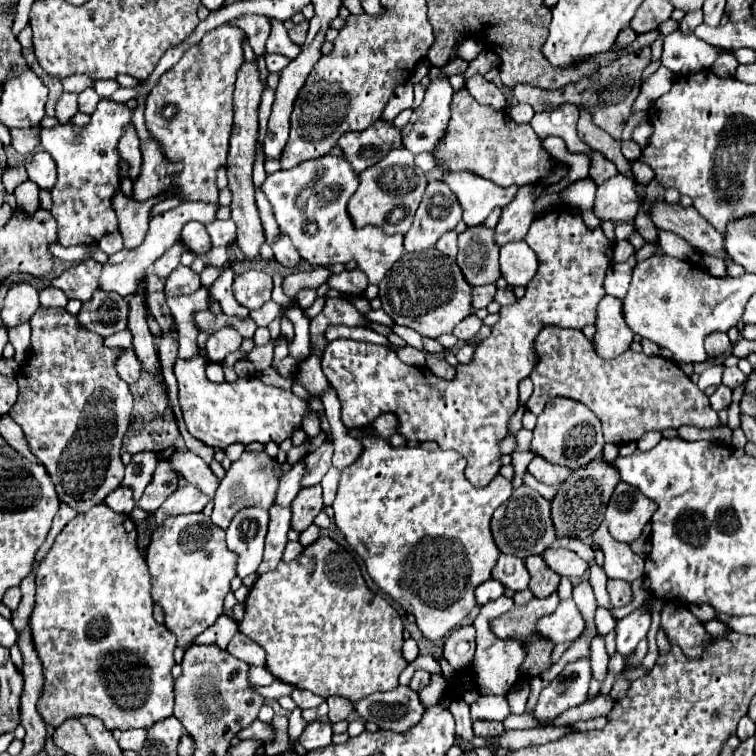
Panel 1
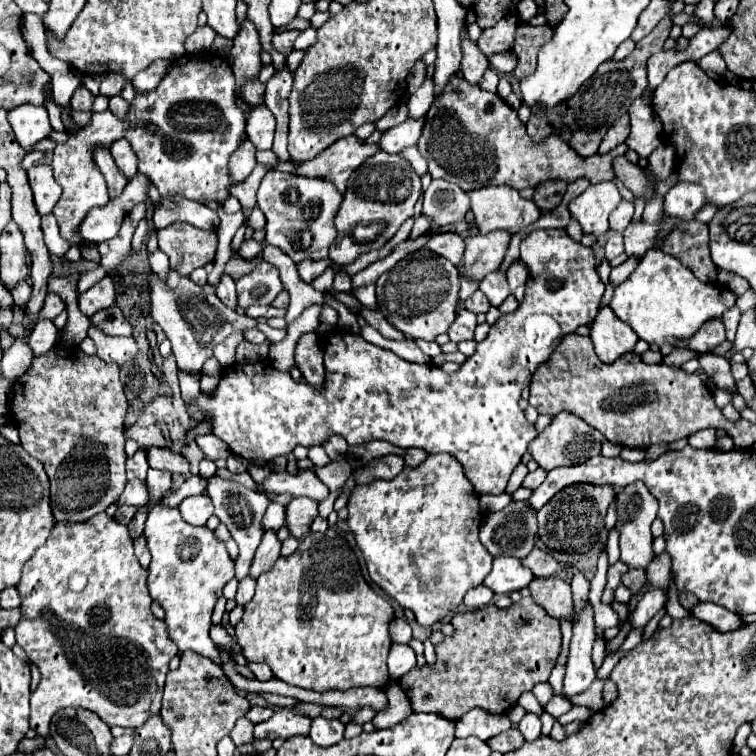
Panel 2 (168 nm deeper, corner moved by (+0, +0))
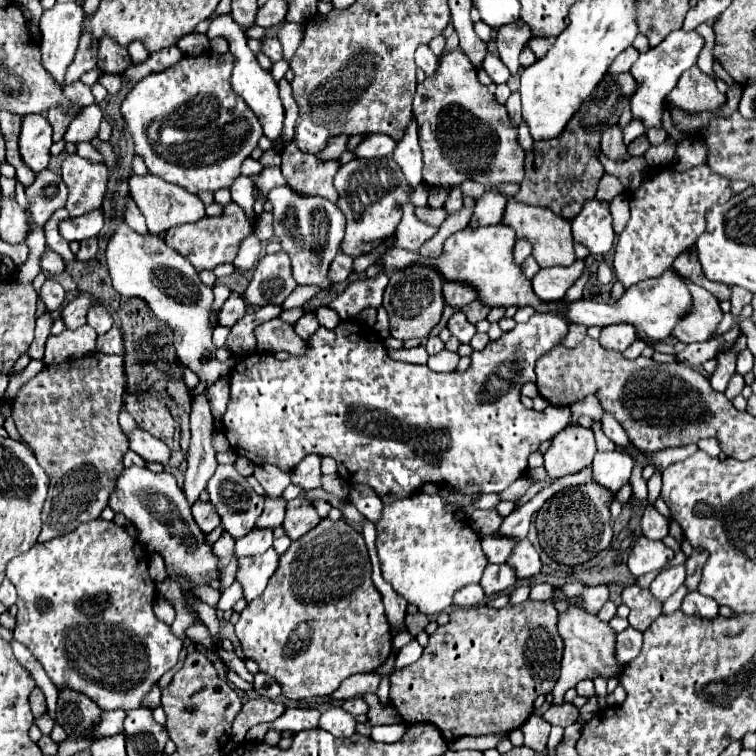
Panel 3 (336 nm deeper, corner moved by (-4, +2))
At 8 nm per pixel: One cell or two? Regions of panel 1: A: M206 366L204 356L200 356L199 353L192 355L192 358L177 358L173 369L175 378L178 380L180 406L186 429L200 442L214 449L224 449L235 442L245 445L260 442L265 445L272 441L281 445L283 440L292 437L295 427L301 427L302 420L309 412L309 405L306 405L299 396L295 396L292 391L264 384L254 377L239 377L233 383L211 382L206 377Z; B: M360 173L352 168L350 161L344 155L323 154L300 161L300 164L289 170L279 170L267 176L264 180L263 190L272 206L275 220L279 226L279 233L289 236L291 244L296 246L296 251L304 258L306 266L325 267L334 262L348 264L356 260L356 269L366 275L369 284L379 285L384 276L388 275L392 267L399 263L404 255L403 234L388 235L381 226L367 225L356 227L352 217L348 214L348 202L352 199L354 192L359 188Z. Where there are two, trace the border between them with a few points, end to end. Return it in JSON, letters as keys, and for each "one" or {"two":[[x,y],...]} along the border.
{"A":"one","B":"one"}

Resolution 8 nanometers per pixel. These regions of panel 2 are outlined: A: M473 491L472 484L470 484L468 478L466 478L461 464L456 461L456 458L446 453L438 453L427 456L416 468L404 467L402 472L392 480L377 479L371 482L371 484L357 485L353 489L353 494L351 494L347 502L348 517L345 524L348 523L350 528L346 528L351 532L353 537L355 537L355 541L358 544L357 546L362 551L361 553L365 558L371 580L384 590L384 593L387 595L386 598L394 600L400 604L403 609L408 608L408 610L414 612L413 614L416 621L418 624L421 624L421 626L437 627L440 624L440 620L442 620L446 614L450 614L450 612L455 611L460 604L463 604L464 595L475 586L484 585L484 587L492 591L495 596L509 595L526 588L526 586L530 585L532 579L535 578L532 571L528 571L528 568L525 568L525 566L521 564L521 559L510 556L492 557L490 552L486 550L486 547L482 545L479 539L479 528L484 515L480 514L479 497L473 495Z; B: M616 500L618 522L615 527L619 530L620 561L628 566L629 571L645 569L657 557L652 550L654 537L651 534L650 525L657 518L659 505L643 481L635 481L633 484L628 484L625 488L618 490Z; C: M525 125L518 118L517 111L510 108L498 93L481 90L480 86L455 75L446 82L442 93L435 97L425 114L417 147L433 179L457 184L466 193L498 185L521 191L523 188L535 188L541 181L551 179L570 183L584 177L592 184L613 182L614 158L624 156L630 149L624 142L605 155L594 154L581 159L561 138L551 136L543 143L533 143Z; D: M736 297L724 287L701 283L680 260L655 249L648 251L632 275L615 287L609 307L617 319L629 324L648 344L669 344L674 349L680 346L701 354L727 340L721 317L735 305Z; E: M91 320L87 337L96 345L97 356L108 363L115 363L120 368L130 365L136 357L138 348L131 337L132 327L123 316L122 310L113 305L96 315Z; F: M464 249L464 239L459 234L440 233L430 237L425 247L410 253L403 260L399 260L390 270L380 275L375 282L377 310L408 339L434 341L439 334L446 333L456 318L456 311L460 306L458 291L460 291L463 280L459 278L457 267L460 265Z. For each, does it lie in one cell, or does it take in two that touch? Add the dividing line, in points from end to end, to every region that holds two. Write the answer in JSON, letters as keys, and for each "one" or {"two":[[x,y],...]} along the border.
{"A":{"two":[[493,557],[491,568],[483,578],[483,584]]},"B":"one","C":"one","D":{"two":[[720,318],[708,319],[680,345]]},"E":{"two":[[91,325],[96,325],[109,335],[130,337]]},"F":{"two":[[424,247],[441,255],[456,267]]}}

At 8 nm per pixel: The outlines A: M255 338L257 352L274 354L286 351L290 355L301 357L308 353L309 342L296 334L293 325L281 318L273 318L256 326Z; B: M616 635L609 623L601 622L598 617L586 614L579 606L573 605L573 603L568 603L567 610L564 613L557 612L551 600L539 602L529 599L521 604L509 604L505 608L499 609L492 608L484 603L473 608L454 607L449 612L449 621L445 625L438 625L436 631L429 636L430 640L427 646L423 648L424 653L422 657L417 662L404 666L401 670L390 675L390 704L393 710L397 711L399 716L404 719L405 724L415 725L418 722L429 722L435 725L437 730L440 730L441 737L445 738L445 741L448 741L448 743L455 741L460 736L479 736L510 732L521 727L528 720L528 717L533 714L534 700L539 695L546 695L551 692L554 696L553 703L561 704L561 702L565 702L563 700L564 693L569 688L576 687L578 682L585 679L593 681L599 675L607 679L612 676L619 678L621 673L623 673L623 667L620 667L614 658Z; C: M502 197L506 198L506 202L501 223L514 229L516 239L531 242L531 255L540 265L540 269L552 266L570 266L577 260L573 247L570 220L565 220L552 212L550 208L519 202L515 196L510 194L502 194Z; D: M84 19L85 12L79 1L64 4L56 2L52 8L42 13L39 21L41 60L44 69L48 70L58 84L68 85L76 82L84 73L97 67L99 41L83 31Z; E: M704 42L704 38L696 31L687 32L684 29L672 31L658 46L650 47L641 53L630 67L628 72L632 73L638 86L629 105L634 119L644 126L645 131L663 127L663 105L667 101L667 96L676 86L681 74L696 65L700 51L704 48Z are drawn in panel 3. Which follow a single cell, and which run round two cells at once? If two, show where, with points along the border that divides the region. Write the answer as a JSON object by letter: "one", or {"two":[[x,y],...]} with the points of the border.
{"A":"one","B":{"two":[[559,613],[556,617],[556,629],[564,646],[558,677],[551,691]]},"C":"one","D":{"two":[[83,31],[75,54],[63,74],[63,83]]},"E":"one"}

